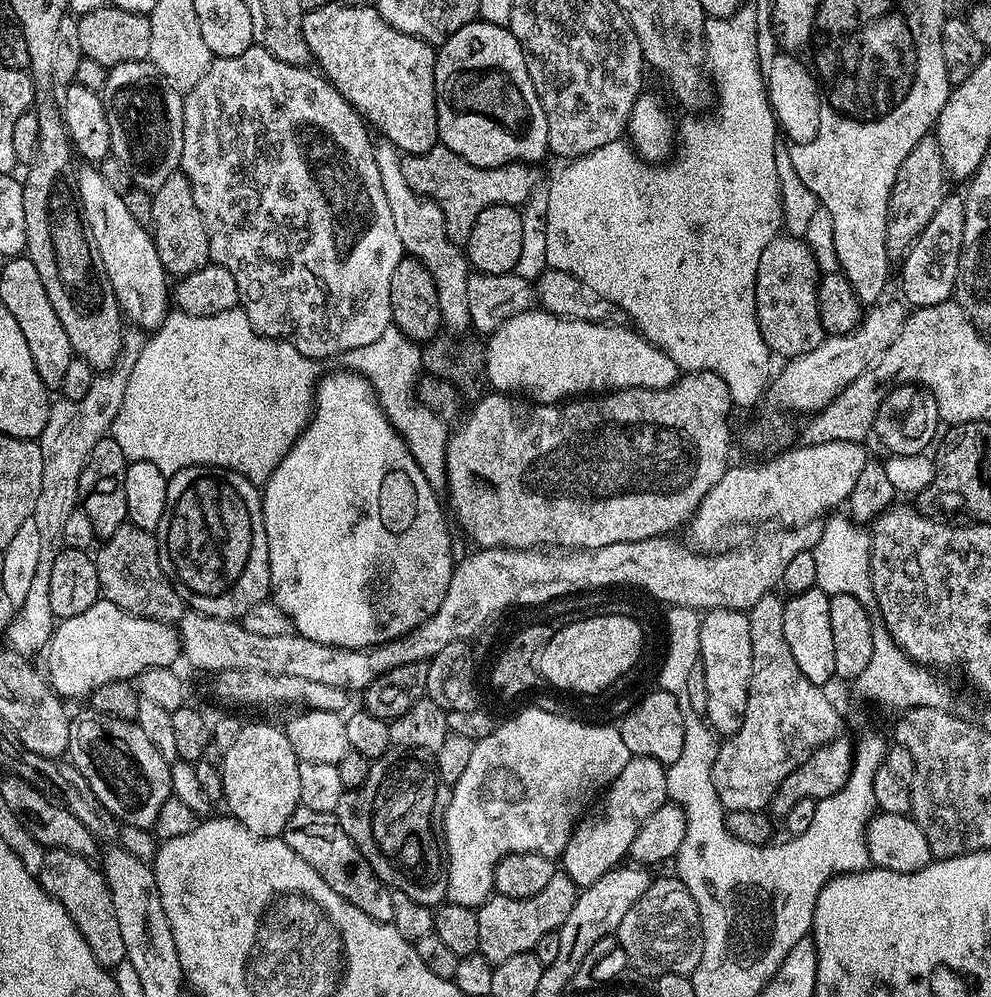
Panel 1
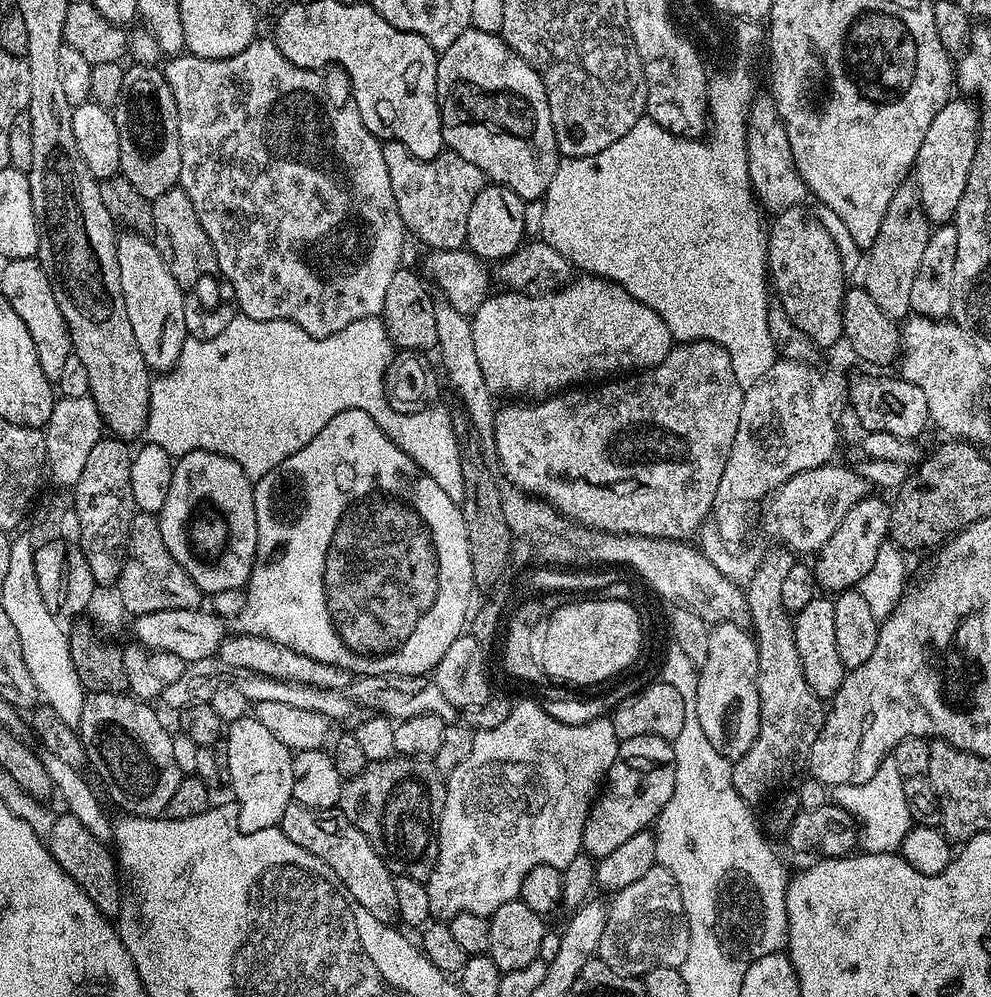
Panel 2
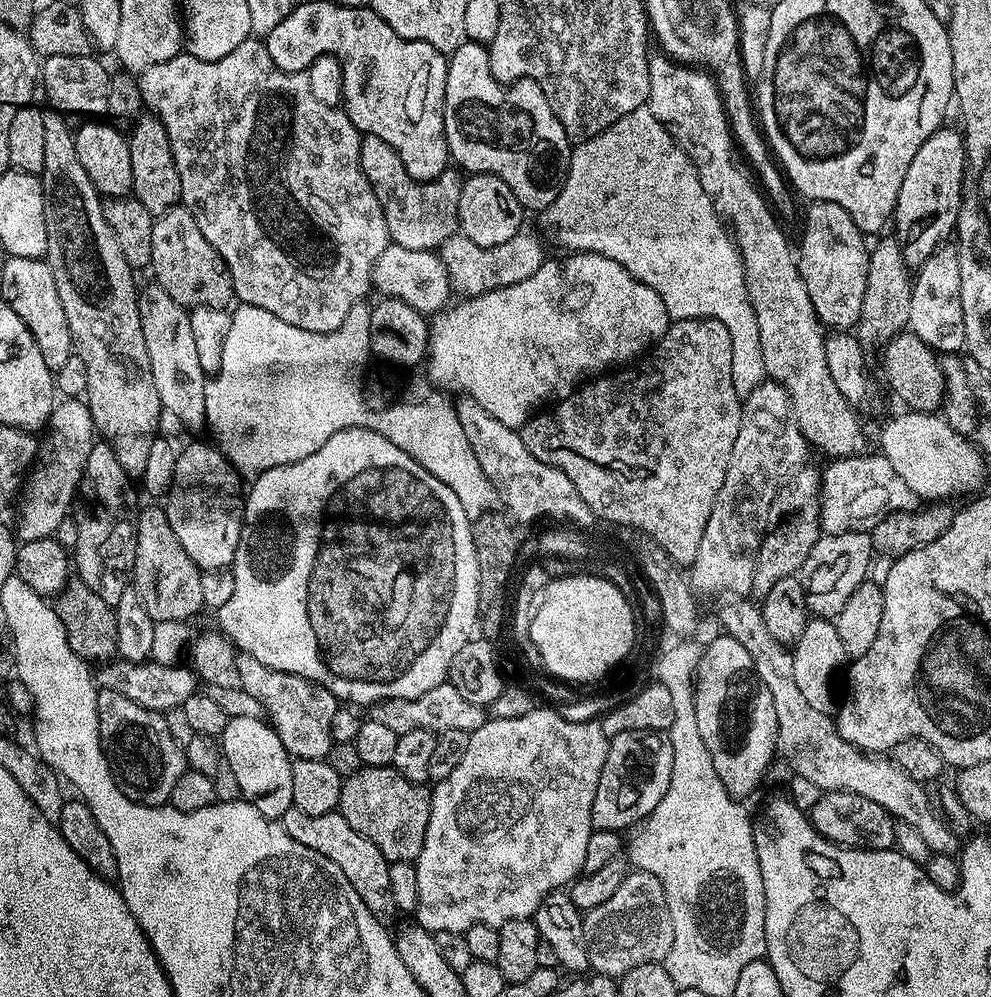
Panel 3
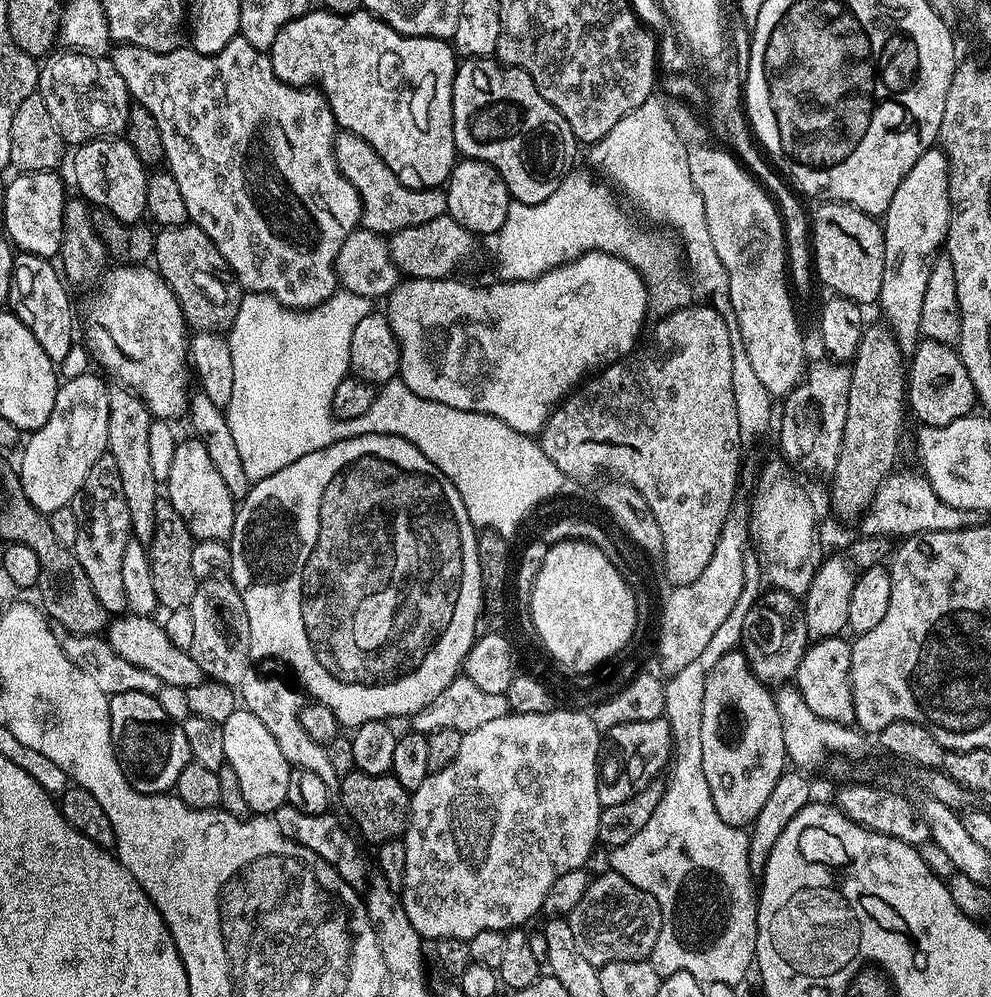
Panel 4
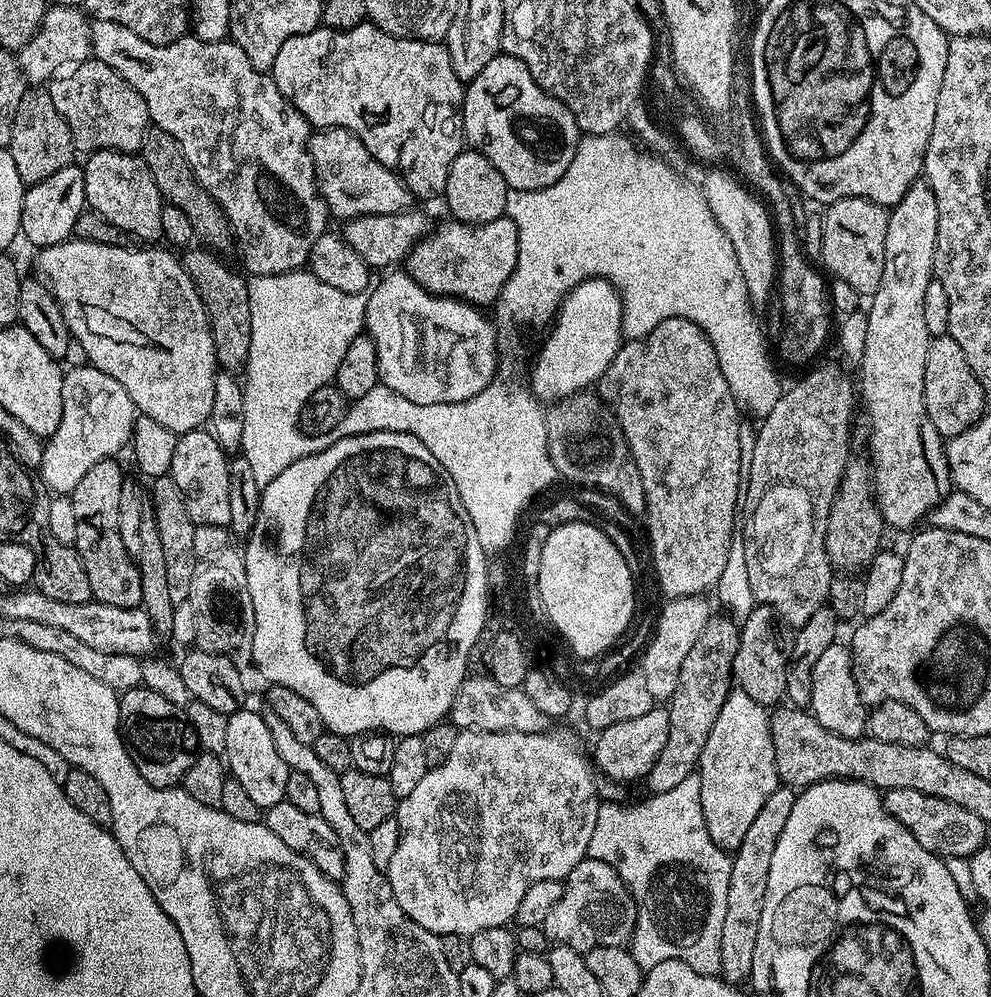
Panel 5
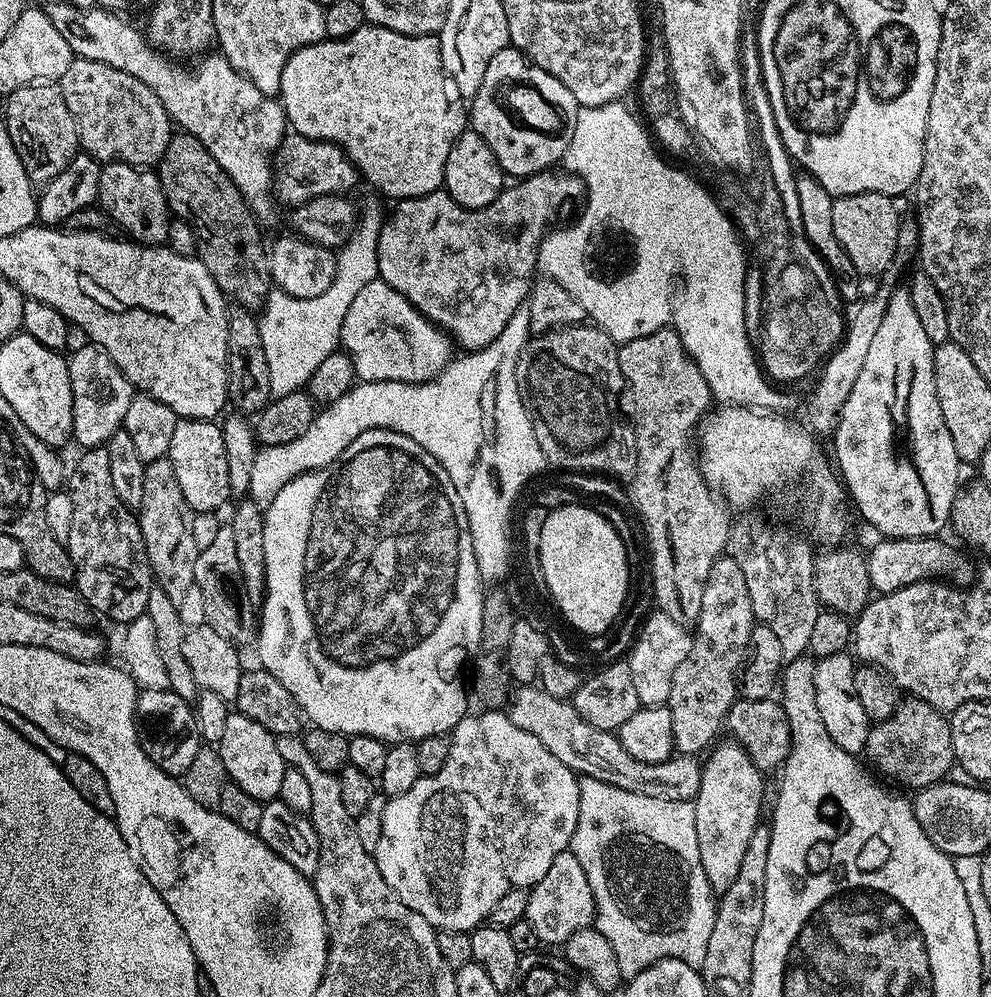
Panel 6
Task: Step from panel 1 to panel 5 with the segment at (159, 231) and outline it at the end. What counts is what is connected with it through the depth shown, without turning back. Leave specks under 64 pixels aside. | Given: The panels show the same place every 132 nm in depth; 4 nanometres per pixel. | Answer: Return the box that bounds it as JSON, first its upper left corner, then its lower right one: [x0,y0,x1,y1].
[182,247,250,374]

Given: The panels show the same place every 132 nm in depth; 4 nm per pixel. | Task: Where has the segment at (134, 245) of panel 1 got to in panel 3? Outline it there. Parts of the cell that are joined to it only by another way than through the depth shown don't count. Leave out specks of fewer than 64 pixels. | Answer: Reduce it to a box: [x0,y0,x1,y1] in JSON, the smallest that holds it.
[139,286,206,432]

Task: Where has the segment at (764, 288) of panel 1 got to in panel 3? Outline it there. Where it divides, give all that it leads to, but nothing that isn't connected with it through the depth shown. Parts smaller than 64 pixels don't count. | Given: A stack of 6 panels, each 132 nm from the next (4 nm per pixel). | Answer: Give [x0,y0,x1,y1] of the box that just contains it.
[798,200,869,330]

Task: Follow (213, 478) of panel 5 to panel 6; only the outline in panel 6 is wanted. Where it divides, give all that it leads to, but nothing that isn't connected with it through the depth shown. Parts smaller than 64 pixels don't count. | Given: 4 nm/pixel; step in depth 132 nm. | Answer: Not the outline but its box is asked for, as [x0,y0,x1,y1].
[166,419,232,513]

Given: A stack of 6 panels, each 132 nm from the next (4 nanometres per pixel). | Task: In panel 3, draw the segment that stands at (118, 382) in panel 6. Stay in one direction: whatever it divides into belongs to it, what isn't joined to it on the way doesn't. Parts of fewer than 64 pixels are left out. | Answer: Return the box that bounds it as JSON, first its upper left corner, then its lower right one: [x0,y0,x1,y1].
[14,398,96,542]

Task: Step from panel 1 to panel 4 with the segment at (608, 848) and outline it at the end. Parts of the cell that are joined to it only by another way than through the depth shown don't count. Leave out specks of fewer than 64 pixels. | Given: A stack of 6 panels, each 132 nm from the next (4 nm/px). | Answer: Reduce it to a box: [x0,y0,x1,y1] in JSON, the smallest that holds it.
[598,716,672,808]

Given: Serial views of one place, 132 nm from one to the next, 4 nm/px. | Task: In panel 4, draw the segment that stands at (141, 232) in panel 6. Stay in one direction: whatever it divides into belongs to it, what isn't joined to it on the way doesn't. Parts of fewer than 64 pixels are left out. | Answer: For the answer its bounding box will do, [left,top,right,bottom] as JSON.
[72,138,149,224]

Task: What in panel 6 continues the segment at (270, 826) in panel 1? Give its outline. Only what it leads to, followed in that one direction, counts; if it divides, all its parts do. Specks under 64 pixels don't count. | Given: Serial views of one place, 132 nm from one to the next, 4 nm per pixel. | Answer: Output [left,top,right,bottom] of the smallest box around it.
[218,711,288,802]

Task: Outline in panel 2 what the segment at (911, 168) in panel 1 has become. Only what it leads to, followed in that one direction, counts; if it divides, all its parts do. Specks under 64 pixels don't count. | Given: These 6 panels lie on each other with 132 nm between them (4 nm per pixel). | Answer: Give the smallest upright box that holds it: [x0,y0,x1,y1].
[864,182,932,322]

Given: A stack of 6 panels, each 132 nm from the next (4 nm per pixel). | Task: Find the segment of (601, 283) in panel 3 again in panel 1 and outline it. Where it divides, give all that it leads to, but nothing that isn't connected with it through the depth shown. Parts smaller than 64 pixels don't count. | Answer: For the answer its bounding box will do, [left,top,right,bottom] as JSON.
[484,310,682,404]

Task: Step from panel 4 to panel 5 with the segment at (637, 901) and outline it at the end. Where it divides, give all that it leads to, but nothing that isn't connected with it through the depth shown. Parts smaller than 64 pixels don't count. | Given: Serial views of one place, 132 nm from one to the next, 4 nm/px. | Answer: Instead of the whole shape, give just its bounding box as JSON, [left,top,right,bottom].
[542,858,636,953]

